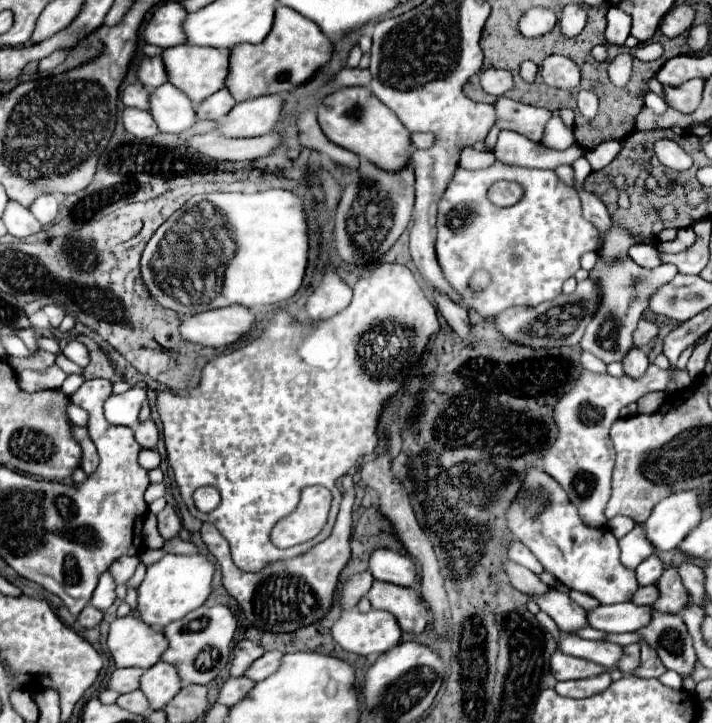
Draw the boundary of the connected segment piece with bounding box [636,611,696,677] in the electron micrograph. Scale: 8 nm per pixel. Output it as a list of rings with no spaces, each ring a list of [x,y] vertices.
[[[652,611],[650,623],[642,627],[642,631],[638,629],[636,635],[642,643],[646,643],[658,653],[666,669],[672,669],[682,677],[692,675],[696,653],[682,615]]]

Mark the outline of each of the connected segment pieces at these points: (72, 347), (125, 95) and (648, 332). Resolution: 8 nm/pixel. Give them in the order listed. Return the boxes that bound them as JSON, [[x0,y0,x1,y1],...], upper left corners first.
[[62,341,90,367],[122,83,150,109],[634,319,658,347]]

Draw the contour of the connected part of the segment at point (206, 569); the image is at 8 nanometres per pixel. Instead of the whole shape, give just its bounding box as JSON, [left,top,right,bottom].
[136,553,214,629]

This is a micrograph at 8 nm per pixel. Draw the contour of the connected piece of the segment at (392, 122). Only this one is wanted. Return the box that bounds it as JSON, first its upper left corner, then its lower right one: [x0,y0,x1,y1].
[318,87,412,173]

